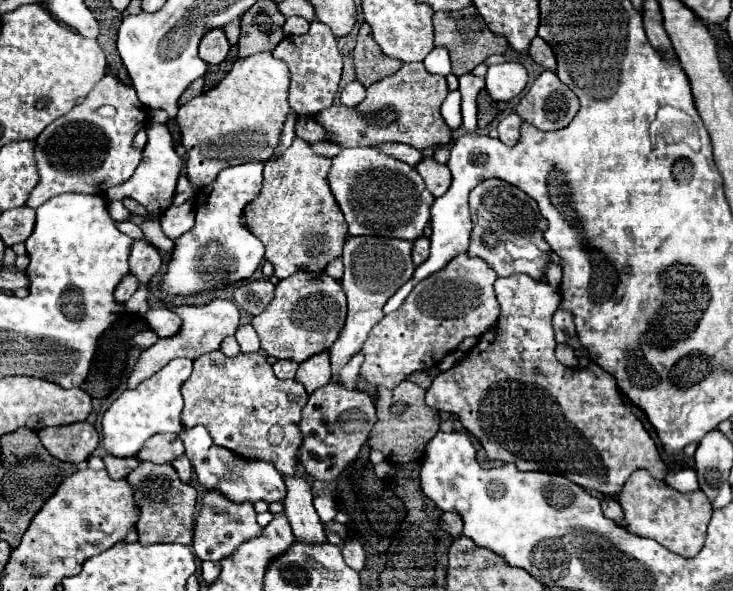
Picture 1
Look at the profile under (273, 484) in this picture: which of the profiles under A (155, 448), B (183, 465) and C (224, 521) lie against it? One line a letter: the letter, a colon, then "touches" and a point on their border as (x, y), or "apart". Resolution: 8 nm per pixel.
A: touches (182, 442)
B: touches (190, 463)
C: touches (228, 497)

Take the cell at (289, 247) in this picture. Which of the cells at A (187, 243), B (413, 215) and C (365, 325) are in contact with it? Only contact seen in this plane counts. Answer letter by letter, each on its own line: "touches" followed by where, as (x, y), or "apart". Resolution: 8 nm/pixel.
A: touches (256, 237)
B: touches (335, 199)
C: touches (343, 246)

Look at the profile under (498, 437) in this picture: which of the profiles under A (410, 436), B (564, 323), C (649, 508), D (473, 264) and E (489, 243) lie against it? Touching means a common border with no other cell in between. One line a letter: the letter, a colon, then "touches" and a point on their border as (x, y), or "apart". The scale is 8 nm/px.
A: touches (428, 404)
B: touches (552, 326)
C: touches (634, 471)
D: touches (499, 308)
E: touches (522, 273)

